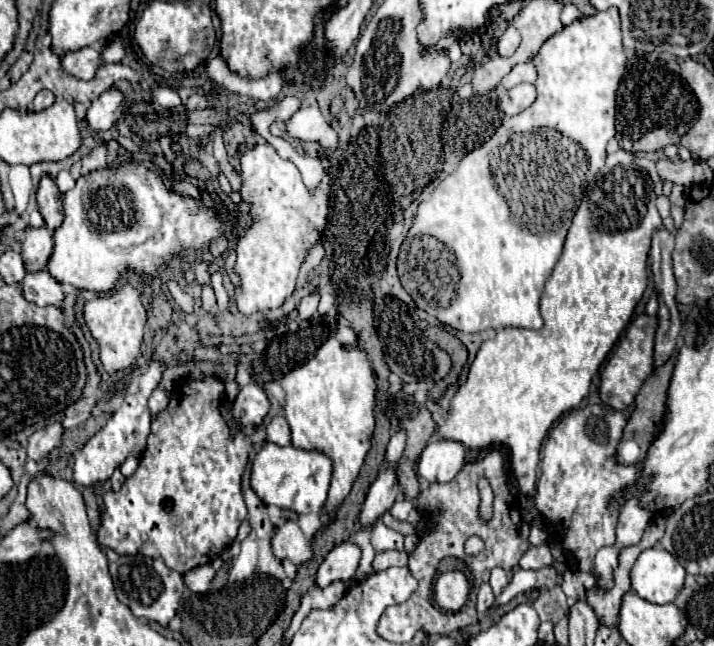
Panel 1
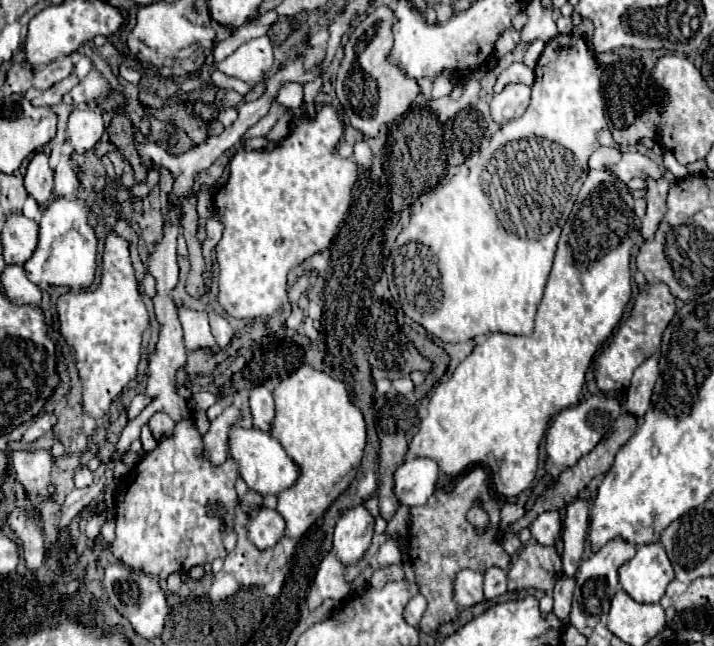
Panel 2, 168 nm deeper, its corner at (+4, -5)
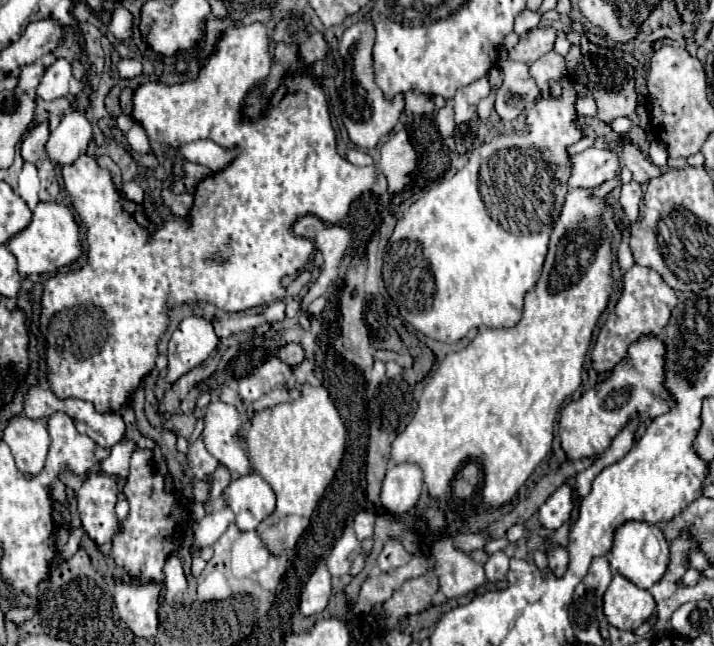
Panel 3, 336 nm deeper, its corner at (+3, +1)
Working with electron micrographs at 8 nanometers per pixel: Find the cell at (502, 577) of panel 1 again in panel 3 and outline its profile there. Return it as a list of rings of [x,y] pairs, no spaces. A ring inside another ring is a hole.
[[[495,552],[489,556],[489,560],[485,562],[485,576],[489,582],[499,582],[505,578],[509,570],[509,558],[505,552]]]

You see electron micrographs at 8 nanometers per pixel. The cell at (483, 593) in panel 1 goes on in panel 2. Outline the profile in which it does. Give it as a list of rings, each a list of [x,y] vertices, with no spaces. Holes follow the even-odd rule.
[[[462,570],[456,576],[456,588],[454,588],[454,600],[462,606],[462,608],[470,608],[476,606],[484,600],[484,576],[476,570]]]

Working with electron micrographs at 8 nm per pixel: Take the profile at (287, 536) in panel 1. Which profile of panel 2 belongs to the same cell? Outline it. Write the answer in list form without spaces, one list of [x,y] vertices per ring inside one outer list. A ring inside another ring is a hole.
[[[262,508],[258,514],[250,518],[248,538],[256,548],[266,550],[276,546],[284,538],[284,530],[286,530],[286,522],[282,520],[282,516],[276,510]]]

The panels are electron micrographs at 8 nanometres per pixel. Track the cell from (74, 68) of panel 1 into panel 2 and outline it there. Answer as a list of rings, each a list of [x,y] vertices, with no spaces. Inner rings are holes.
[[[60,56],[58,60],[46,64],[46,66],[38,66],[34,70],[34,88],[36,90],[48,90],[54,84],[62,82],[64,78],[68,78],[74,70],[74,62],[70,56]]]

